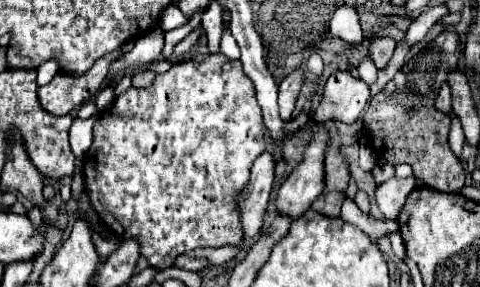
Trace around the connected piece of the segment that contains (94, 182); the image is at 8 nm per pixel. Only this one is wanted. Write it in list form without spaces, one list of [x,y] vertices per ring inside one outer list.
[[[208,53],[208,55],[196,55],[192,59],[174,61],[172,67],[158,75],[154,85],[146,89],[130,87],[124,95],[120,95],[114,105],[100,115],[100,119],[94,125],[94,143],[84,155],[84,185],[90,195],[90,201],[94,209],[98,211],[100,219],[104,221],[104,227],[118,235],[120,239],[138,237],[142,255],[150,261],[156,269],[172,267],[174,259],[182,253],[194,251],[198,247],[224,247],[224,245],[238,245],[242,241],[242,227],[238,223],[238,211],[234,211],[234,195],[246,185],[246,179],[250,177],[250,167],[254,159],[266,149],[264,145],[264,121],[262,121],[262,109],[256,99],[254,83],[244,73],[240,61],[232,61],[224,57],[222,53]]]

